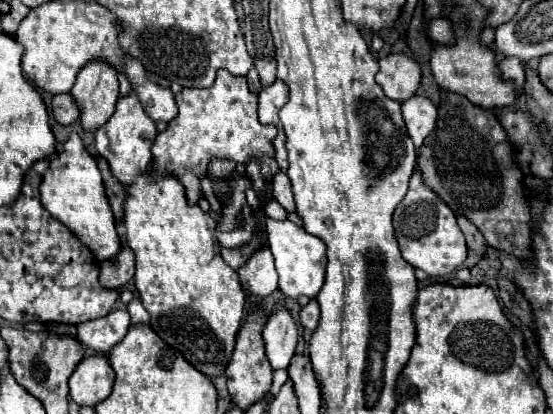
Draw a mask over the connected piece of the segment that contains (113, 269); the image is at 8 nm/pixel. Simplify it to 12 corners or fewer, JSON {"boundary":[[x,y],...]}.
{"boundary":[[134,252],[120,254],[100,266],[104,288],[122,288],[134,276]]}

